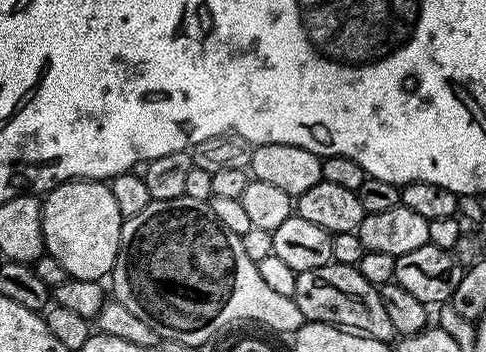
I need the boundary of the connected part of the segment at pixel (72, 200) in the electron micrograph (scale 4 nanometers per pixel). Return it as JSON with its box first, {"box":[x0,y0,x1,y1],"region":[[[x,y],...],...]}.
{"box":[41,179,123,281],"region":[[[72,179],[46,192],[41,202],[46,254],[57,257],[72,279],[99,281],[110,276],[117,261],[123,228],[121,209],[117,209],[110,186],[94,179]]]}

